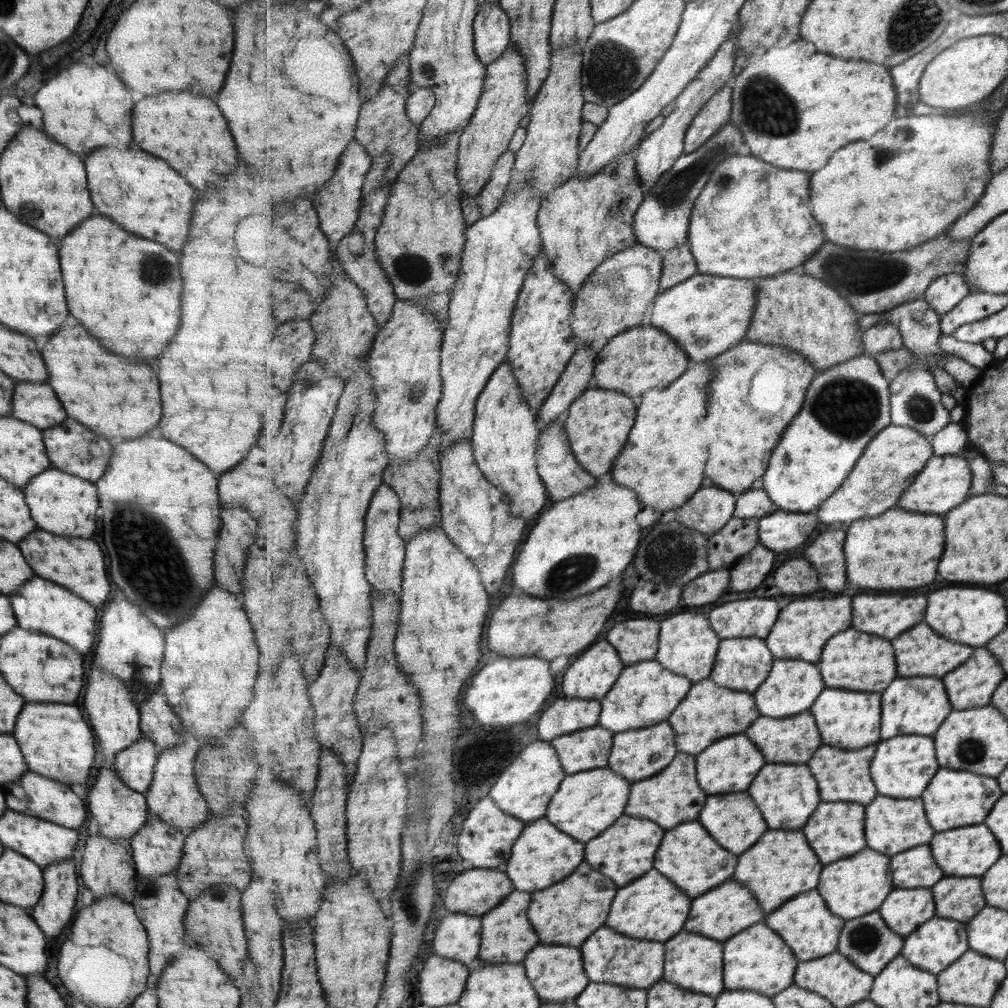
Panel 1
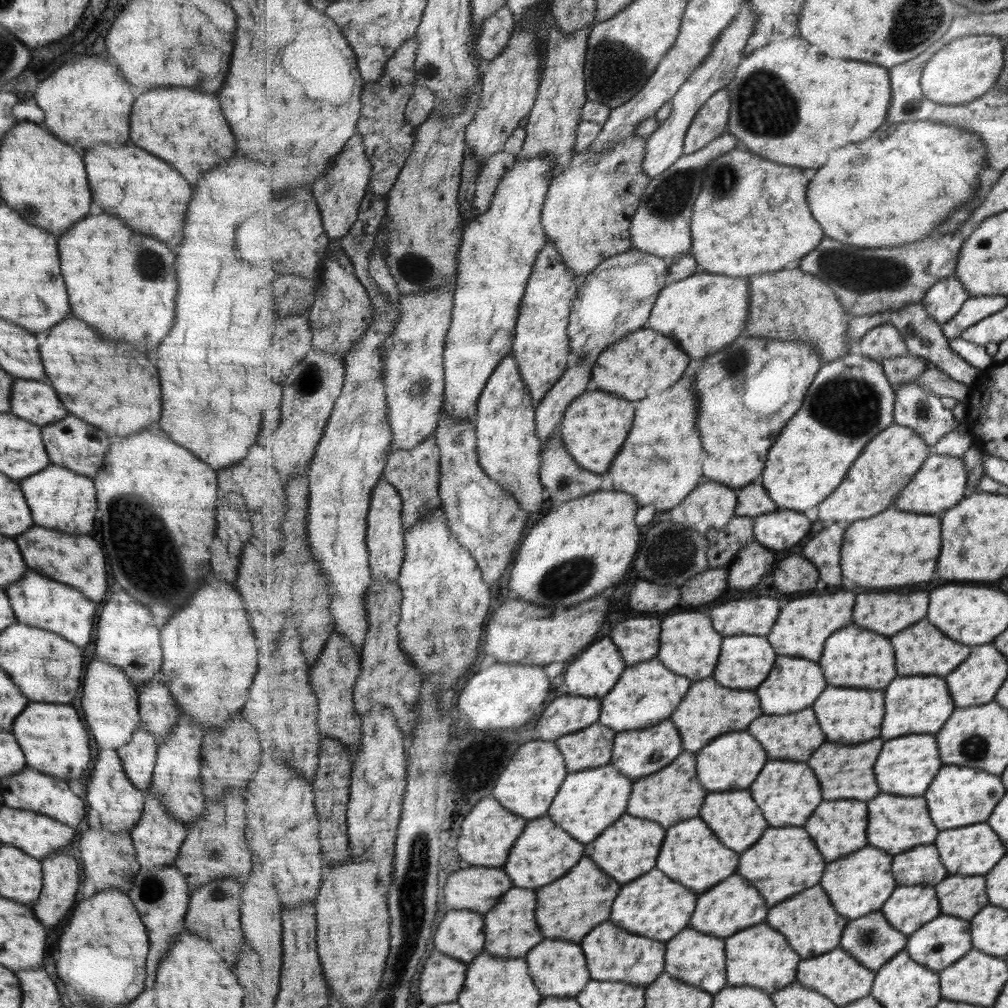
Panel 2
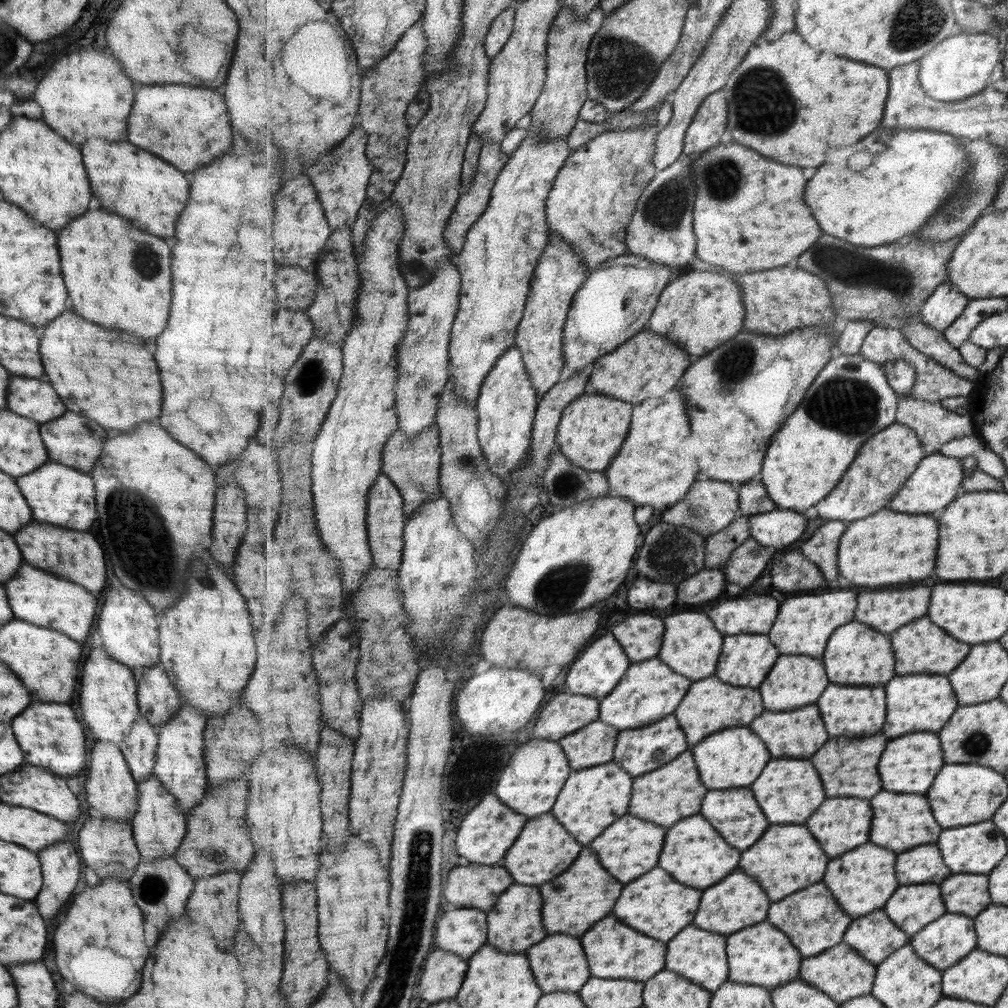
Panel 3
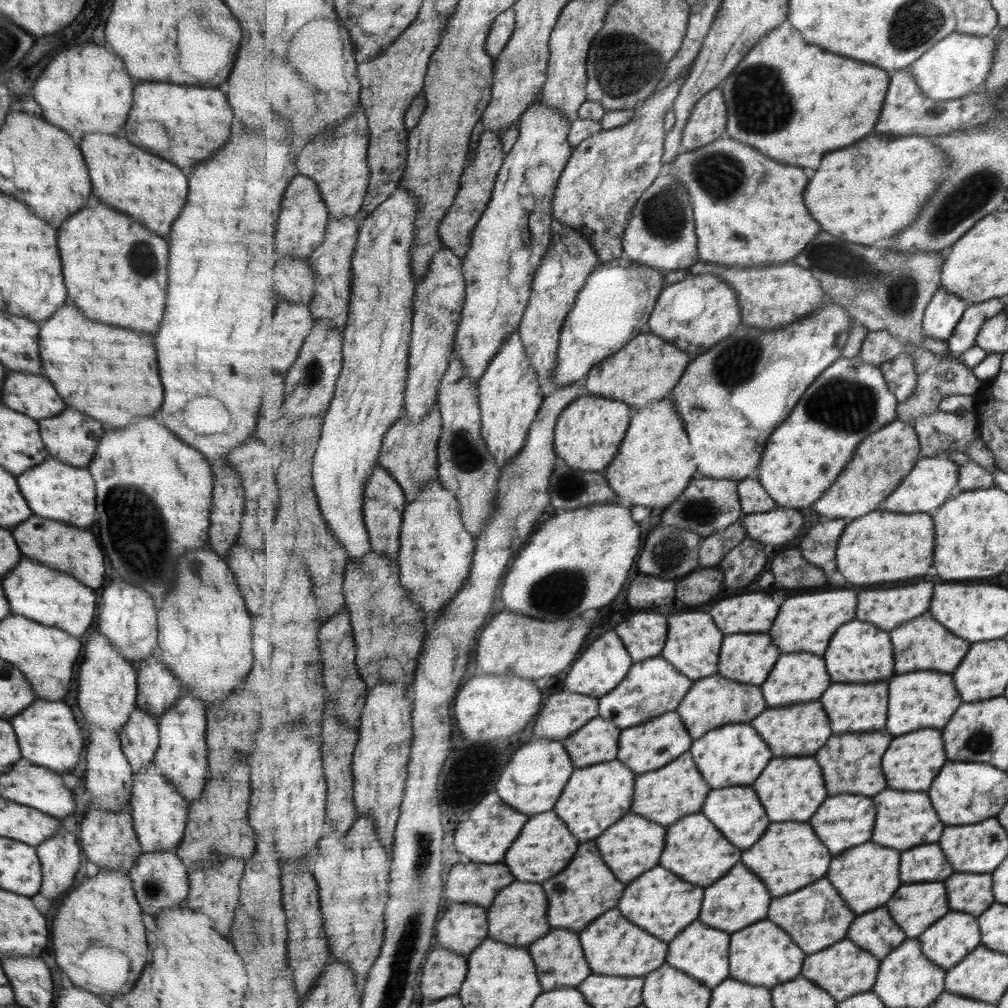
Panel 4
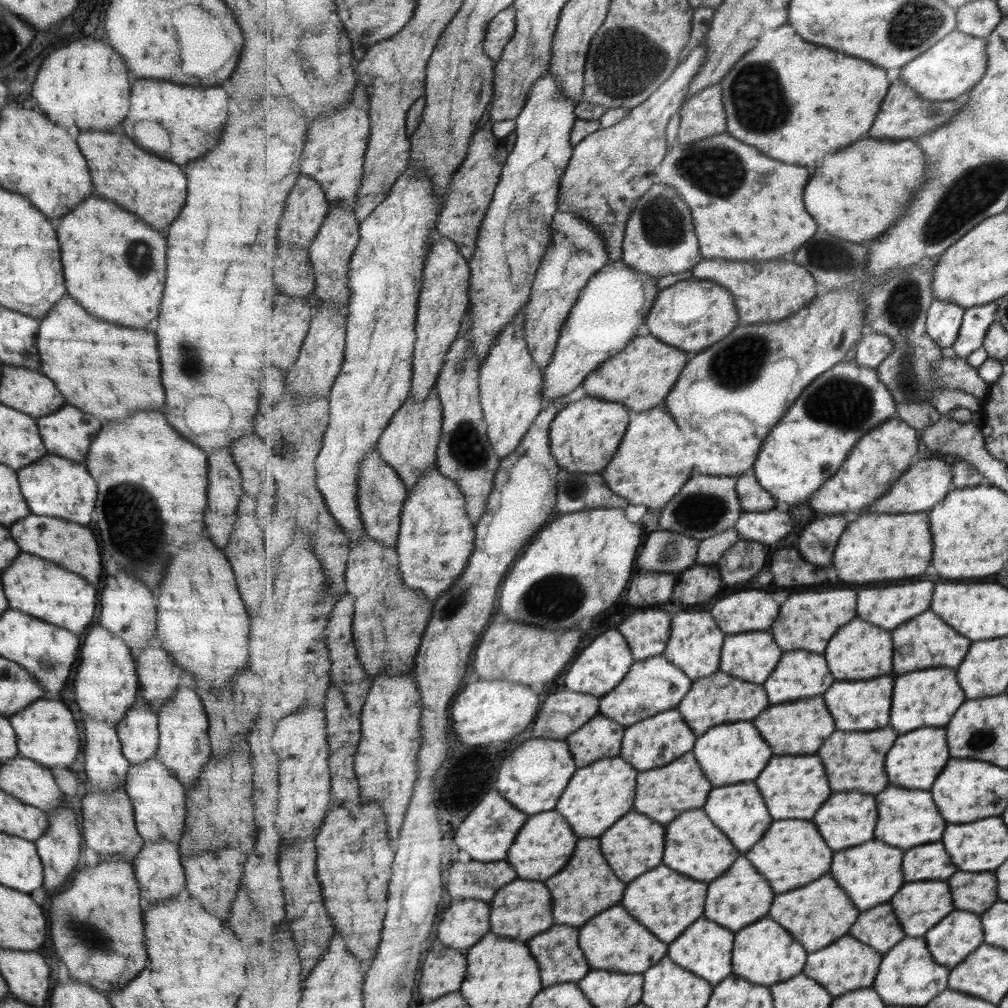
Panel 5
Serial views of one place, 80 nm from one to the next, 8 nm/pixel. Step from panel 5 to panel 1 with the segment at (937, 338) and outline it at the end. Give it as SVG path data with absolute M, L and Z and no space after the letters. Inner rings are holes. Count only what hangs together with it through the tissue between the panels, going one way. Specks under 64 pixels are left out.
M949 273L941 275L929 285L924 299L942 317L955 309L971 292L965 276L961 273Z

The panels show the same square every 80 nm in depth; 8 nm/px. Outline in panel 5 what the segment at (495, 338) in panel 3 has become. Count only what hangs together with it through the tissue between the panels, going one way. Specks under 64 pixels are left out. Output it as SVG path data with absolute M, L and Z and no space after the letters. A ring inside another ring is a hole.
M548 70L533 85L532 92L528 96L525 108L516 118L517 140L514 149L510 152L504 164L502 175L497 185L489 210L483 219L477 250L472 259L468 261L471 269L470 312L472 312L472 325L470 326L469 341L473 343L473 351L477 353L479 361L485 361L489 351L495 343L495 339L504 332L504 328L516 320L516 314L520 314L532 296L533 283L544 260L548 246L552 242L552 224L556 212L560 210L561 181L572 161L575 147L572 143L572 132L577 122L576 102L562 94L558 78ZM541 158L549 158L555 166L555 174L529 174L531 166L539 164Z

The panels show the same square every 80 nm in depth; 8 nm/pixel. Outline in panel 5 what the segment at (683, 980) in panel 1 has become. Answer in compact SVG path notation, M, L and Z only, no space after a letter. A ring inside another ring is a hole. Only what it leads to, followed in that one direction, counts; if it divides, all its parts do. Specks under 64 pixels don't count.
M699 918L693 926L689 926L689 930L685 930L685 934L681 934L681 938L677 938L677 942L673 942L669 946L669 956L687 970L693 971L693 974L708 980L713 986L720 984L729 974L733 974L733 942L735 942L735 934L707 918Z

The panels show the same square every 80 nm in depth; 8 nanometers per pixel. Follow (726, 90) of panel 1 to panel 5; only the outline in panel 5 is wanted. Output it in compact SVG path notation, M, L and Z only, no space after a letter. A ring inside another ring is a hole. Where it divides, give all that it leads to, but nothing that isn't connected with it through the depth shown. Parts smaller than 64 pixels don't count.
M721 82L687 99L681 114L679 143L690 144L728 132L728 114Z

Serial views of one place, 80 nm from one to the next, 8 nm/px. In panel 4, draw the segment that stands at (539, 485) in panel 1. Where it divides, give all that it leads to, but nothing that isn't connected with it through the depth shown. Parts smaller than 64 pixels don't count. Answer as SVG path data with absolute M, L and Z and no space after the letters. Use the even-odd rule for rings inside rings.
M519 330L501 347L477 385L480 387L483 437L496 458L497 467L502 470L524 448L546 395L545 388L540 384L539 374L525 350Z

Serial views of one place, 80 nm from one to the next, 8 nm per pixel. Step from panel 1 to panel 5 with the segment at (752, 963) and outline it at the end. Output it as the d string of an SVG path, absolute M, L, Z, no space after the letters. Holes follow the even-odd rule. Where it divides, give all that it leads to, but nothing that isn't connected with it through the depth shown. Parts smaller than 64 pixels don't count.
M761 918L753 926L737 932L737 946L733 950L733 972L739 978L757 982L761 986L773 986L785 982L803 972L807 964L807 950L775 920Z

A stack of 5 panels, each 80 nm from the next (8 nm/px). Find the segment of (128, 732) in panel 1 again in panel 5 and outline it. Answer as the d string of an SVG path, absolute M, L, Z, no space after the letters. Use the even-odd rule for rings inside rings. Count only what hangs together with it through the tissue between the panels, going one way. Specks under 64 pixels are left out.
M95 626L83 640L81 664L75 674L75 702L81 712L113 727L125 716L138 696L136 664L129 649L118 636Z

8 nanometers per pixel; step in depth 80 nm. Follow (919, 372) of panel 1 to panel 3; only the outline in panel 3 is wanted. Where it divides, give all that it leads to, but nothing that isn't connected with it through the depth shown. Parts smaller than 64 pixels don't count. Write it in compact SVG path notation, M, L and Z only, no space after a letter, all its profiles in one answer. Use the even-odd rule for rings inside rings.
M909 395L898 401L897 422L911 426L916 430L926 452L926 456L939 453L941 447L950 440L975 434L971 415L956 414L941 406L941 402L929 402L925 399L914 399Z

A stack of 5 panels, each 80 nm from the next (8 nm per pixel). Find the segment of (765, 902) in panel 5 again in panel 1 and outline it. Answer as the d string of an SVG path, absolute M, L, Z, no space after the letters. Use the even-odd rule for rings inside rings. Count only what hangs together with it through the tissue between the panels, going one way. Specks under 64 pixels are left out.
M731 880L731 882L725 882L725 886L719 886L717 890L711 890L709 894L703 894L701 898L693 900L693 910L689 914L689 922L685 924L684 929L724 942L739 934L741 930L753 926L755 922L761 922L763 918L765 918L765 914L763 914L759 902L755 900L753 892L745 886L741 886L739 882Z

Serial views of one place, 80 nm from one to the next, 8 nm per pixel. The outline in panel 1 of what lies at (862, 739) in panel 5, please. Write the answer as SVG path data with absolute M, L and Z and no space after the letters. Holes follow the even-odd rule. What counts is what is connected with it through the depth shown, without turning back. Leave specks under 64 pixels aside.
M823 746L821 750L817 750L817 754L813 756L813 762L809 762L807 766L813 770L813 776L817 778L817 782L821 782L821 798L825 802L837 802L837 800L845 800L845 802L861 802L861 804L871 804L877 796L877 786L871 780L871 760L877 752L877 746L867 746L865 750L855 750L855 752L847 752L847 750L839 750L839 748L831 748L831 746Z

